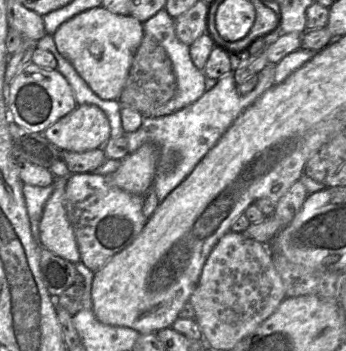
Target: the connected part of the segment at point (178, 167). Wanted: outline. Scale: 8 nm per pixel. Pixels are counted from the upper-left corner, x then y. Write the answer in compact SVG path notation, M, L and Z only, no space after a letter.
M268 63L257 74L256 87L246 95L239 94L234 72L231 71L222 76L213 88L206 90L194 103L166 116L143 118L138 130L124 134L128 142L129 153L135 152L145 143L153 143L158 147L159 160L154 190L159 202L162 202L193 171L239 114L275 85L275 65Z

